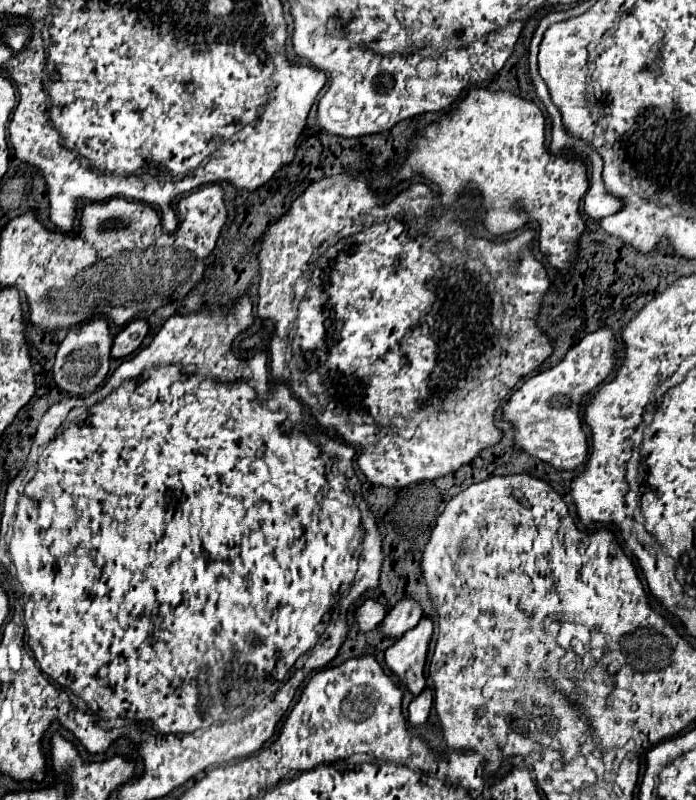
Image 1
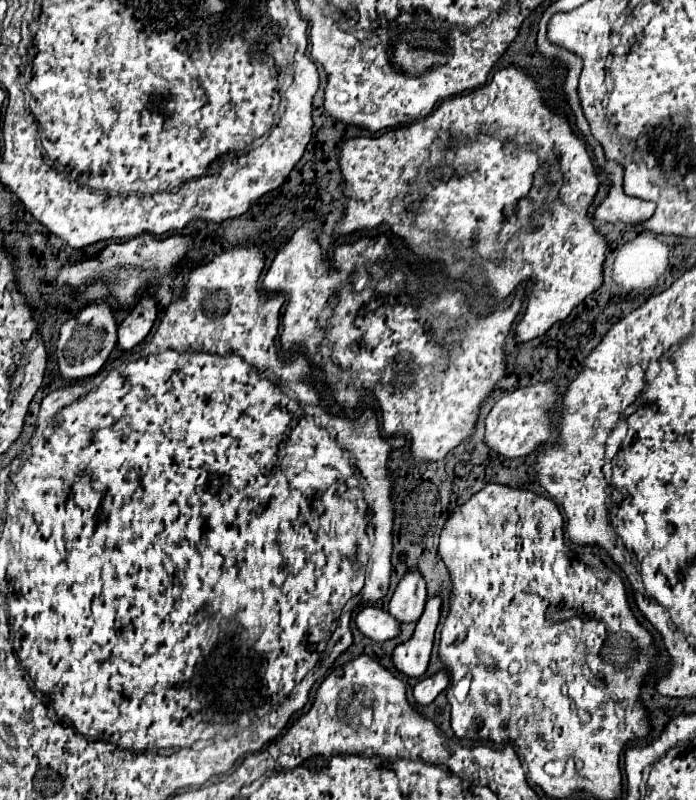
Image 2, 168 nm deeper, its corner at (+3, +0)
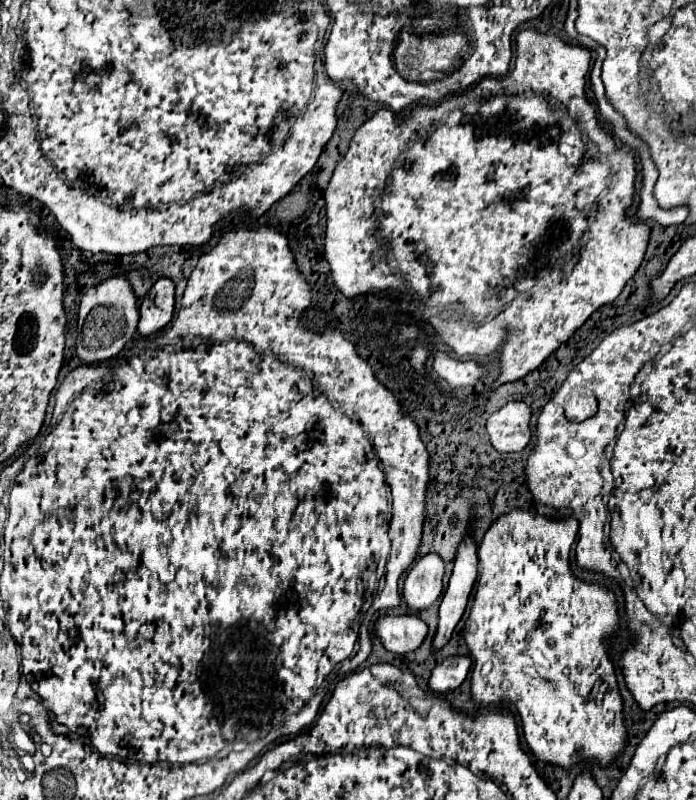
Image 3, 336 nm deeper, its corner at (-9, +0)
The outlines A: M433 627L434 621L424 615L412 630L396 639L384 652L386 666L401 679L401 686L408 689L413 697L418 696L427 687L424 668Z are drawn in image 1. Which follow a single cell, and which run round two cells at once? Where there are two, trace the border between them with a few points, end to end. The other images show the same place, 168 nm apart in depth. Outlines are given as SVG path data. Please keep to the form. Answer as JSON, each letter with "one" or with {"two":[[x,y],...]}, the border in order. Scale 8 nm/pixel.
{"A":"one"}

